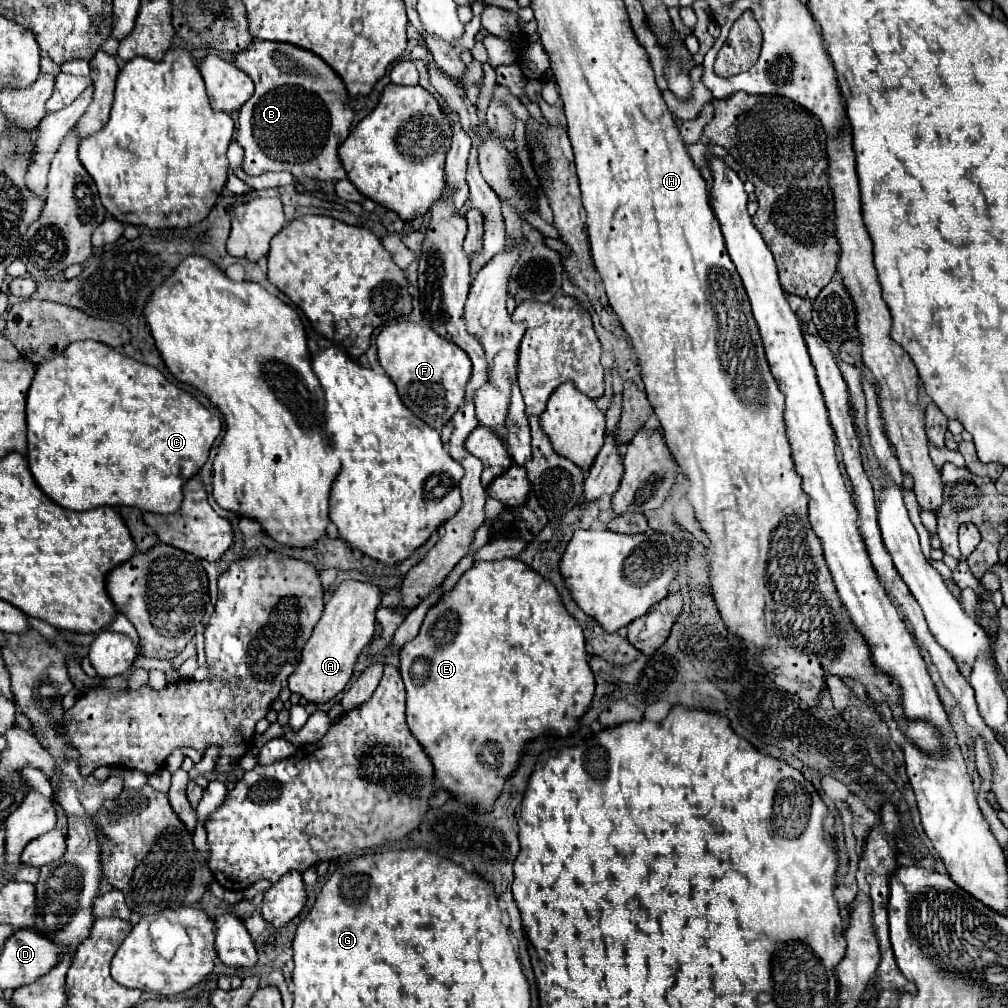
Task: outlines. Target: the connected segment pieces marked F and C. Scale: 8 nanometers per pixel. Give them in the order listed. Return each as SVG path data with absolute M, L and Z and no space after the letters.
M397 322L387 328L383 328L377 336L377 356L379 364L385 370L385 374L395 382L397 392L403 400L403 404L423 422L427 422L431 428L441 430L457 412L461 406L461 400L465 396L465 384L471 378L471 360L469 356L453 342L441 338L433 328L425 324L415 324L415 322Z
M81 340L69 344L61 354L57 354L53 360L39 364L33 384L27 394L27 426L29 426L29 452L27 452L27 462L31 468L31 474L39 488L59 506L67 510L91 510L97 506L135 506L147 512L155 514L173 514L181 508L183 502L183 486L185 482L195 476L201 466L207 462L209 448L213 446L215 438L221 432L221 420L215 416L209 408L205 408L191 392L181 390L173 382L169 382L159 370L145 366L141 362L135 362L133 358L123 356L121 352L109 348L107 344L95 342L95 340Z

